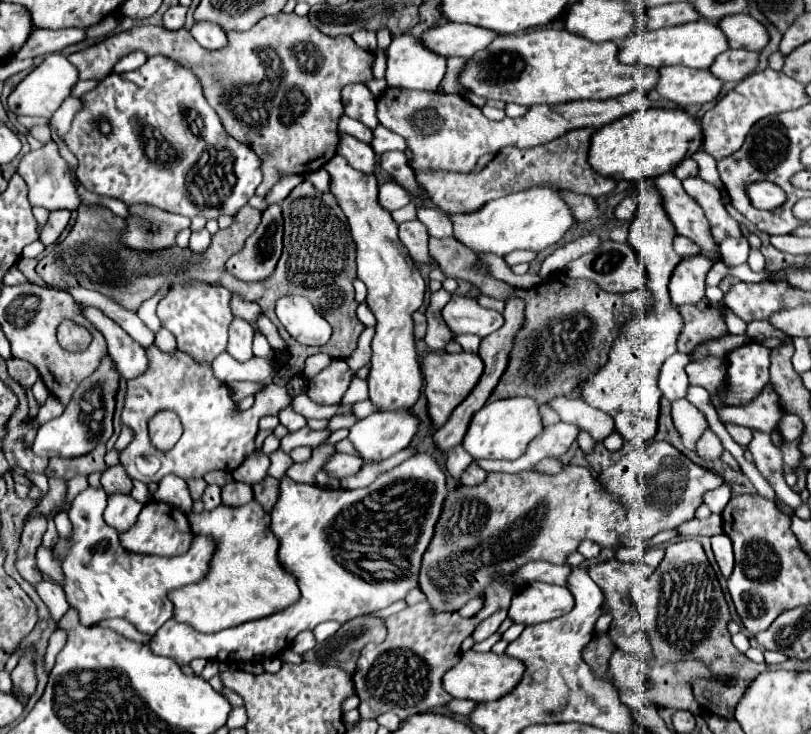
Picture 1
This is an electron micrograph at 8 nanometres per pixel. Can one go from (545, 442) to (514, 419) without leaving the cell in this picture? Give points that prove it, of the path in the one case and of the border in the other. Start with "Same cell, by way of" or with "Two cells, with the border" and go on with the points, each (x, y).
Two cells, with the border (475, 460), (519, 459), (527, 451), (528, 445), (544, 430), (545, 426)

